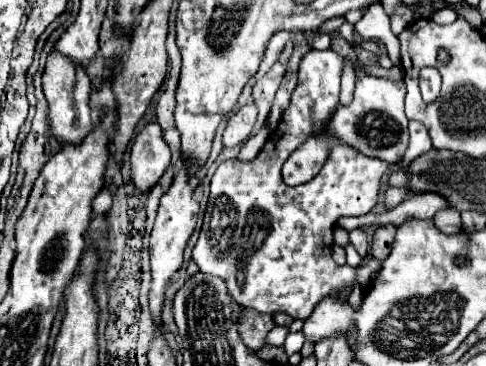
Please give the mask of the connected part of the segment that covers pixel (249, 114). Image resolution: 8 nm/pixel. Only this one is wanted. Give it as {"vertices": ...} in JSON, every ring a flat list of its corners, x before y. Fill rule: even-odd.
{"vertices":[[255,104,239,108,223,132,223,144,225,146,243,144,251,136,255,122,257,122,257,106]]}

